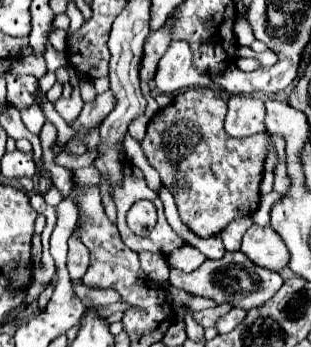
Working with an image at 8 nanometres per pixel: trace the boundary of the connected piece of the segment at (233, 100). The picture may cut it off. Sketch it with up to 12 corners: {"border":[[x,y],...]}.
{"border":[[231,96],[225,118],[229,136],[265,132],[265,104]]}

